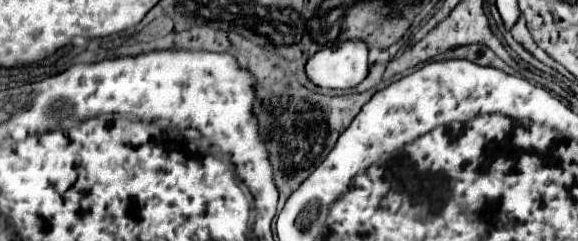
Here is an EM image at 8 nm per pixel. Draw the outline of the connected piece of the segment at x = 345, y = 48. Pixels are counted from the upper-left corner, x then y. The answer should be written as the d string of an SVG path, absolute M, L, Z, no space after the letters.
M360 39L324 47L306 61L304 71L318 87L352 89L368 75L368 47Z

